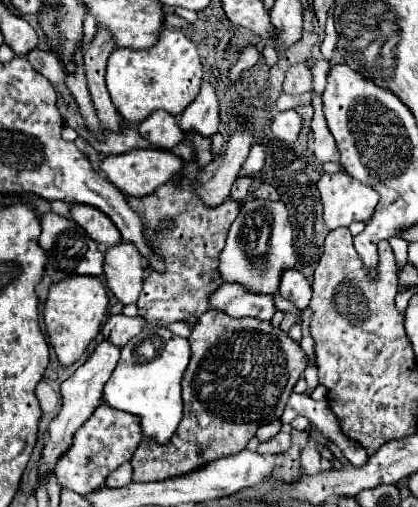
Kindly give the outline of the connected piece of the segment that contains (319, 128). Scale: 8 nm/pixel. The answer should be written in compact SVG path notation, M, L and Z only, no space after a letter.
M313 94L312 104L314 108L313 120L311 120L311 130L315 136L315 156L321 162L335 162L339 164L339 152L335 146L335 140L325 124L325 116L323 116L323 102L321 95Z

